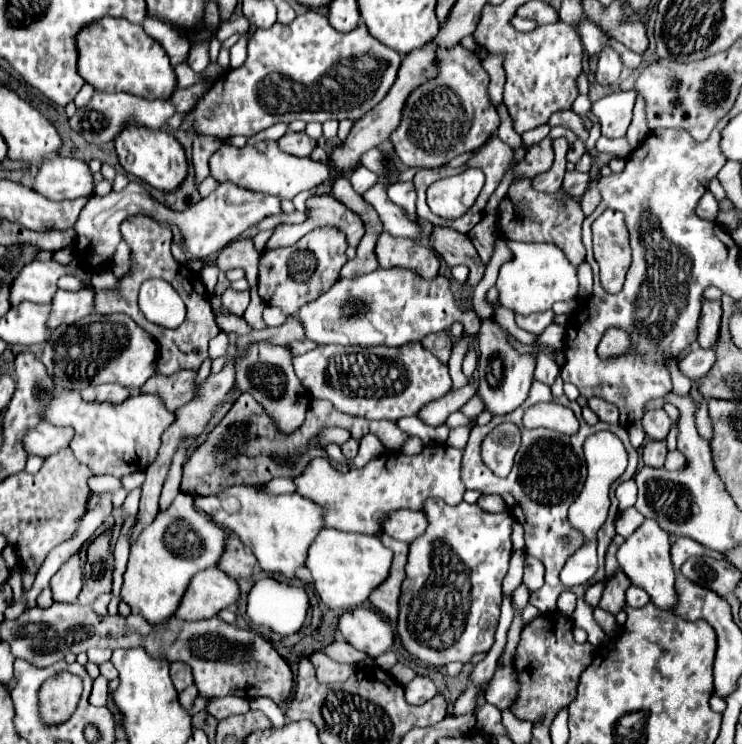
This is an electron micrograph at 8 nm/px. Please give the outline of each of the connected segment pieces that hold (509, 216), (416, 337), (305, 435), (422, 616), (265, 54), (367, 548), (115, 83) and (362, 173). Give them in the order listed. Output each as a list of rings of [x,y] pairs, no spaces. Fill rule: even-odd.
[[[526,177],[516,179],[510,185],[506,197],[500,201],[500,211],[498,211],[498,229],[502,237],[512,241],[524,241],[524,243],[532,243],[532,241],[556,243],[574,265],[580,265],[586,257],[584,245],[580,241],[582,221],[584,221],[584,213],[580,209],[578,197],[568,195],[562,188],[552,194],[534,191],[532,180]]]
[[[376,269],[362,277],[338,279],[330,291],[320,295],[320,299],[300,307],[298,319],[304,323],[306,337],[318,345],[338,343],[364,347],[402,347],[410,341],[420,341],[430,333],[446,331],[454,321],[460,321],[470,335],[477,335],[480,330],[480,319],[476,317],[474,309],[470,307],[468,312],[464,312],[458,307],[444,277],[426,281],[414,271],[406,269]],[[350,307],[366,309],[350,315]]]
[[[242,393],[232,409],[226,413],[226,417],[208,433],[206,441],[192,453],[188,463],[184,465],[182,473],[182,493],[194,493],[194,495],[218,495],[220,491],[232,487],[232,485],[266,485],[274,477],[288,477],[294,479],[300,475],[306,467],[306,463],[314,457],[310,449],[310,439],[314,439],[324,427],[344,427],[352,433],[354,439],[360,439],[366,433],[376,433],[376,437],[382,441],[386,451],[400,451],[404,441],[410,437],[408,433],[402,433],[400,427],[392,421],[370,421],[360,419],[352,415],[342,415],[336,411],[328,401],[314,399],[312,409],[306,415],[304,425],[294,431],[292,435],[280,435],[276,433],[276,427],[272,419],[266,415],[266,411],[252,399],[252,395]],[[296,453],[296,459],[292,463],[280,463],[272,459],[272,455],[290,455]]]
[[[428,499],[424,513],[430,525],[426,533],[410,545],[406,579],[398,601],[398,637],[414,657],[434,667],[442,667],[450,661],[468,663],[476,653],[488,653],[494,643],[502,603],[502,579],[512,555],[510,527],[514,517],[508,511],[486,513],[478,505],[468,505],[464,501],[460,505],[444,505],[440,499]]]
[[[306,11],[288,25],[256,29],[248,39],[246,63],[218,77],[208,93],[184,113],[180,129],[224,141],[234,135],[254,137],[274,123],[296,119],[306,123],[360,119],[386,97],[400,61],[400,53],[374,39],[362,21],[354,31],[338,33],[324,15]]]
[[[322,529],[314,543],[308,549],[306,567],[314,577],[314,587],[320,599],[330,609],[356,609],[364,605],[370,593],[384,583],[390,573],[392,551],[382,545],[378,537],[358,535],[358,533],[342,533],[336,529]]]
[[[108,17],[84,27],[76,37],[76,45],[80,51],[80,75],[96,91],[124,91],[144,99],[170,99],[176,89],[176,73],[168,61],[166,51],[158,41],[146,35],[140,25],[134,25],[126,19]]]
[[[358,165],[358,167],[352,171],[352,175],[350,175],[352,187],[354,187],[354,191],[360,193],[360,195],[362,195],[368,187],[372,187],[372,185],[376,183],[376,179],[378,179],[378,175],[372,173],[372,171],[368,171],[368,169],[362,167],[362,165]]]

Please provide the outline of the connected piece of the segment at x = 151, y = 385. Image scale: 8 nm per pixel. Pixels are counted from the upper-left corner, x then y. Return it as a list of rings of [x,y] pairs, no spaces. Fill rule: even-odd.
[[[178,371],[174,375],[160,375],[148,379],[148,383],[140,389],[150,395],[158,395],[170,411],[176,411],[184,403],[194,397],[194,379],[198,371]]]

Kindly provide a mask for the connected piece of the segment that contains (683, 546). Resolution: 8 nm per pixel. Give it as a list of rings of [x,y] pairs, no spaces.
[[[678,537],[671,546],[670,550],[674,571],[679,572],[680,567],[689,557],[693,555],[702,556],[704,554],[717,560],[725,559],[725,555],[722,552],[706,551],[705,548],[698,542],[690,538]]]

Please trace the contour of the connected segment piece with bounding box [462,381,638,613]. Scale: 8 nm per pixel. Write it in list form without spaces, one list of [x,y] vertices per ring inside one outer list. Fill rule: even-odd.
[[[534,381],[524,405],[520,405],[516,411],[504,415],[504,421],[516,423],[522,431],[522,445],[520,445],[520,451],[516,453],[512,473],[506,479],[496,477],[484,465],[484,461],[480,457],[481,443],[484,437],[494,429],[492,421],[488,425],[482,425],[482,427],[480,425],[472,427],[470,439],[468,439],[468,445],[464,449],[464,457],[462,457],[462,483],[466,485],[466,489],[478,489],[482,493],[498,493],[506,501],[508,509],[516,517],[516,521],[522,523],[522,527],[526,531],[526,551],[532,557],[540,559],[546,567],[546,583],[540,591],[534,591],[530,595],[530,603],[534,607],[538,607],[542,613],[552,613],[556,609],[558,595],[564,591],[564,585],[560,583],[558,573],[562,571],[566,559],[582,545],[582,535],[568,523],[568,507],[576,499],[576,495],[582,489],[587,476],[587,472],[584,472],[584,457],[582,457],[582,445],[584,445],[586,437],[600,431],[600,429],[608,429],[620,437],[620,441],[624,443],[624,447],[628,451],[628,469],[618,479],[618,483],[634,477],[634,473],[638,469],[638,451],[630,445],[628,431],[624,431],[620,425],[608,425],[602,421],[598,421],[594,427],[586,425],[582,421],[582,415],[580,415],[580,405],[574,401],[568,401],[566,397],[560,397],[560,403],[570,407],[580,421],[580,431],[576,435],[568,437],[568,435],[562,435],[562,433],[556,433],[550,429],[524,429],[522,427],[522,413],[524,413],[524,409],[528,409],[530,405],[534,405],[538,401],[554,401],[554,397],[552,397],[548,385]],[[564,537],[570,537],[572,541],[564,543]]]

